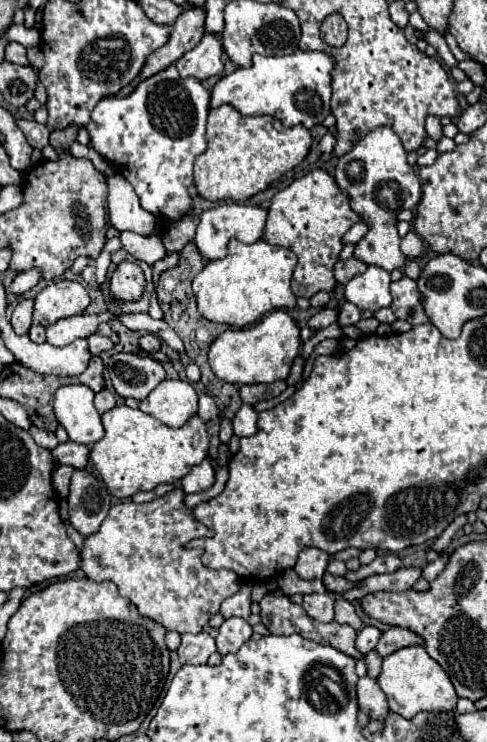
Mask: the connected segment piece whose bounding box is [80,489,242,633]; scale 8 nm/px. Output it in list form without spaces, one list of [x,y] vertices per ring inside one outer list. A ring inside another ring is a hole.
[[[174,489],[166,493],[164,497],[158,497],[150,503],[126,501],[126,503],[114,505],[108,511],[108,517],[102,521],[100,529],[94,535],[88,535],[84,539],[84,547],[80,551],[80,559],[82,559],[80,567],[86,573],[86,577],[90,577],[92,581],[98,581],[98,583],[112,581],[118,587],[120,595],[130,599],[142,615],[164,625],[168,631],[200,633],[202,627],[210,621],[210,617],[220,611],[222,601],[232,597],[240,589],[242,581],[238,579],[234,571],[228,571],[228,569],[212,571],[202,567],[202,561],[200,561],[202,549],[184,547],[190,539],[210,537],[212,531],[202,527],[202,523],[198,523],[192,517],[192,509],[188,509],[182,499],[184,499],[184,491]]]

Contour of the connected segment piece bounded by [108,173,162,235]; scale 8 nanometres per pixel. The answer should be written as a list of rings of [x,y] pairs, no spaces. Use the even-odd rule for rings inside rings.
[[[118,173],[108,177],[108,213],[110,225],[118,231],[158,235],[162,229],[160,219],[142,209],[134,187],[130,187],[130,183]]]

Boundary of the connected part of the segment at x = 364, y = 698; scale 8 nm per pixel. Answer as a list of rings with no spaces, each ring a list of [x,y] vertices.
[[[360,677],[358,679],[358,703],[360,703],[360,709],[370,719],[384,721],[388,711],[390,711],[384,691],[378,687],[376,679],[372,679],[372,677]]]

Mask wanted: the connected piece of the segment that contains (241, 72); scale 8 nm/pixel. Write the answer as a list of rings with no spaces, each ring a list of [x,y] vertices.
[[[294,51],[284,57],[254,55],[250,67],[238,67],[218,79],[210,91],[210,107],[230,105],[240,115],[270,115],[284,127],[306,125],[312,129],[330,115],[330,71],[334,59],[322,51]]]

